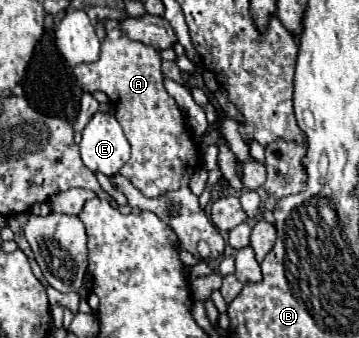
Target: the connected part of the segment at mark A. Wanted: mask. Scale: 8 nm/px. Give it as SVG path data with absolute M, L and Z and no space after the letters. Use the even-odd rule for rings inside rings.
M106 21L100 59L74 67L74 77L84 91L98 89L114 103L114 117L122 125L132 147L130 161L120 169L120 175L130 179L146 197L158 197L160 193L188 185L192 173L202 165L200 151L192 141L184 115L162 85L164 75L160 65L162 59L156 49L140 41L132 41L120 29L118 21Z

